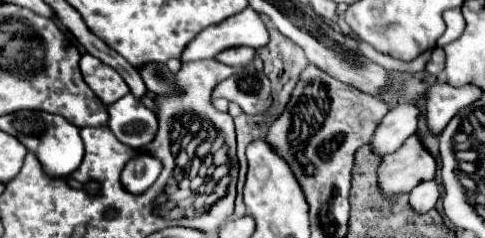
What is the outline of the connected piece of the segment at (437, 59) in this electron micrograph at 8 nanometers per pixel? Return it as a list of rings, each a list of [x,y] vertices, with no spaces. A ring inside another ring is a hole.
[[[437,47],[437,49],[433,51],[433,55],[431,55],[431,59],[429,59],[429,63],[427,63],[425,69],[427,69],[431,75],[435,75],[435,77],[439,77],[439,75],[443,73],[443,69],[445,69],[445,53],[443,53],[441,47]]]

